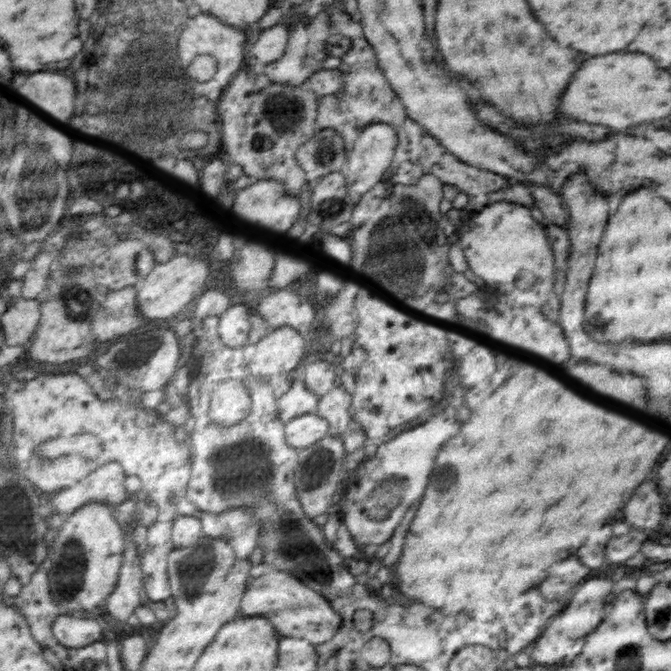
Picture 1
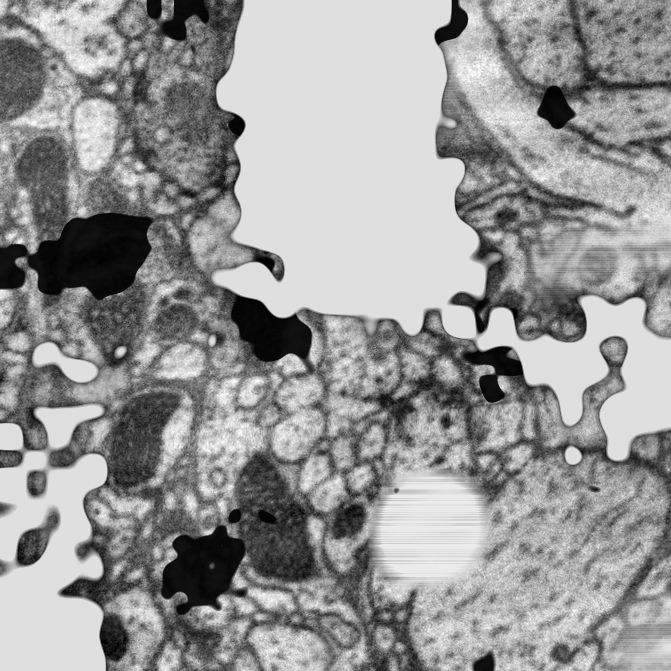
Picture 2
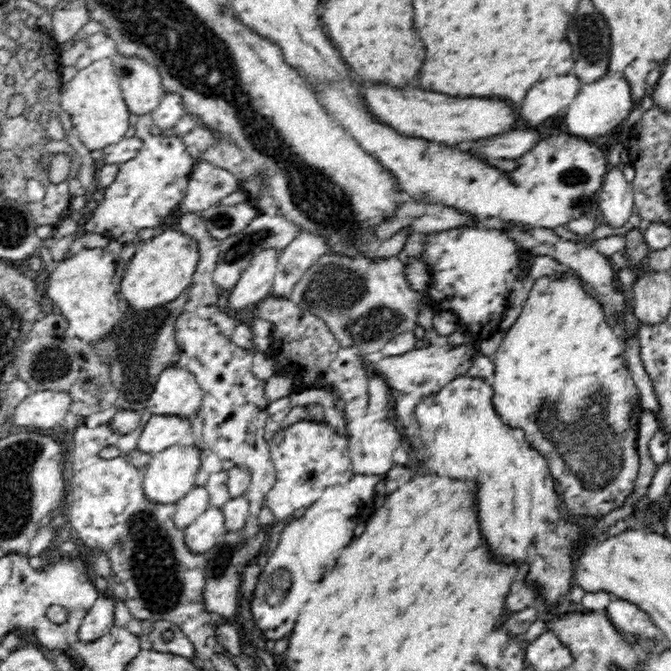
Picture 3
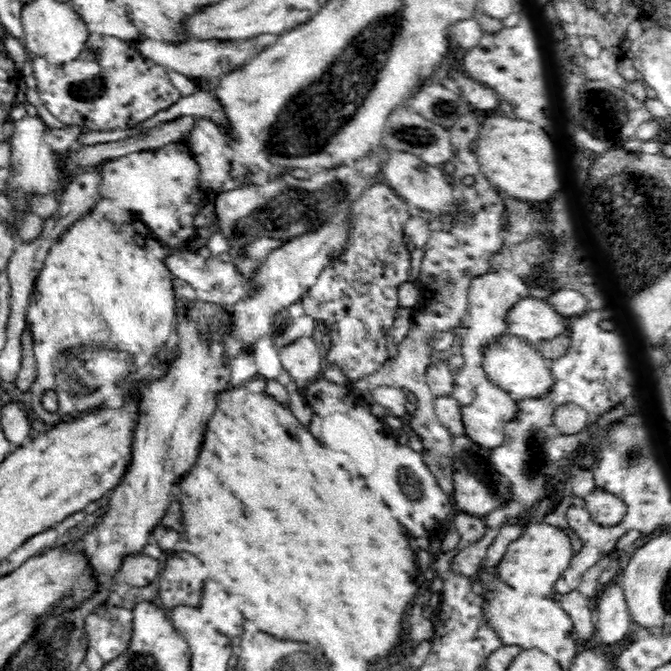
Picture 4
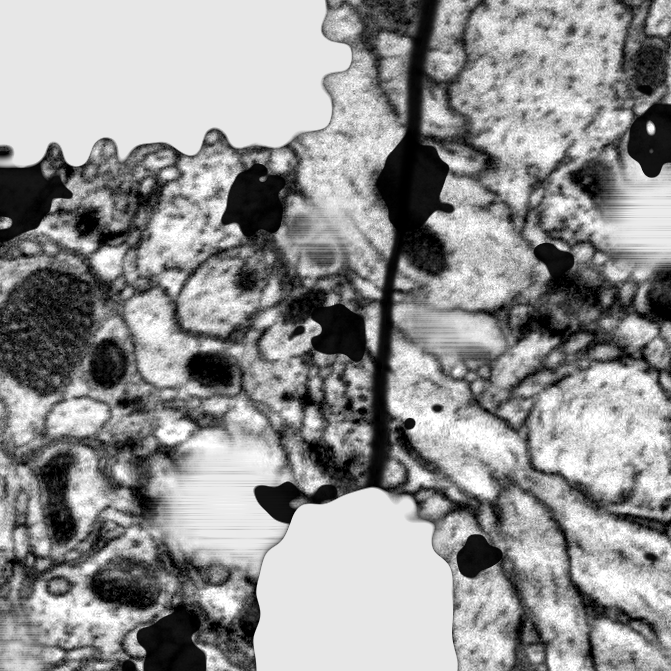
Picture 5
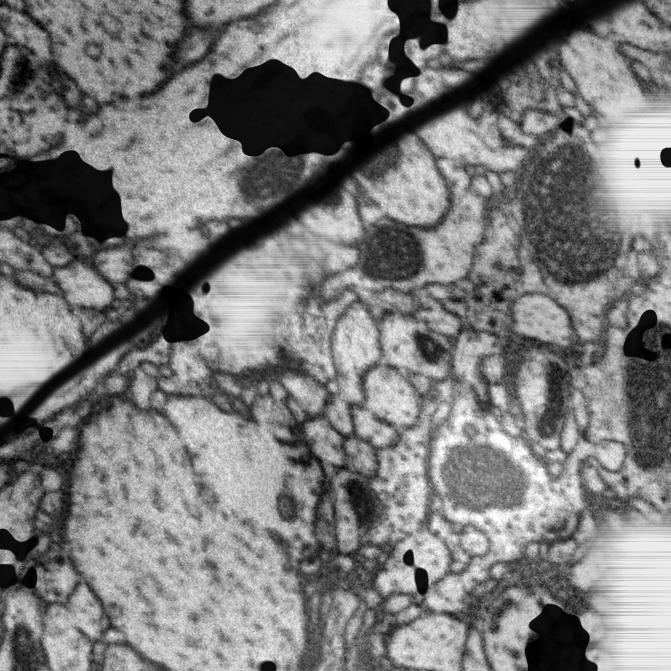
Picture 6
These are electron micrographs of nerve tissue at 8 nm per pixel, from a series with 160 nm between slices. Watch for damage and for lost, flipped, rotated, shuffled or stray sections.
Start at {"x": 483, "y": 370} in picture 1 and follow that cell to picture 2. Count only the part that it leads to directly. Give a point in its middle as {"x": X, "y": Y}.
{"x": 493, "y": 428}

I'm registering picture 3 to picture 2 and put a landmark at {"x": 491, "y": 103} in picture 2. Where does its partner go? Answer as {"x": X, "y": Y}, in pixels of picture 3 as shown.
{"x": 346, "y": 118}

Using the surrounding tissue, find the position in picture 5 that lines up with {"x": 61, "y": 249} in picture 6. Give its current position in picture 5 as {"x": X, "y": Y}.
{"x": 551, "y": 347}

